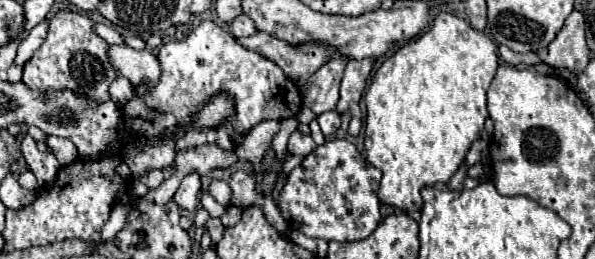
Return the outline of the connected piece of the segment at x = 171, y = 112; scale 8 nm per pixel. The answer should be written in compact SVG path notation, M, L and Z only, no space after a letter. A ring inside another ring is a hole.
M203 21L183 41L171 41L163 45L157 53L157 59L163 71L159 85L155 89L137 87L135 97L121 109L125 125L131 129L129 135L159 137L177 129L179 123L187 125L189 113L205 105L221 89L225 89L235 99L235 117L217 129L185 129L185 133L181 133L177 139L177 151L187 149L189 145L199 147L213 141L223 149L231 149L231 139L235 145L239 145L243 135L259 121L295 117L301 109L299 89L275 63L255 51L241 47L231 33L211 21Z

